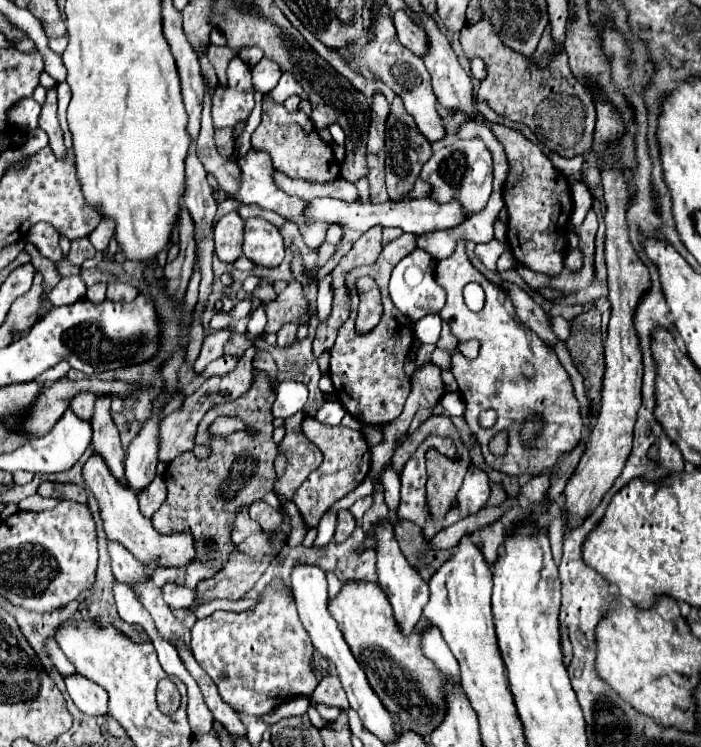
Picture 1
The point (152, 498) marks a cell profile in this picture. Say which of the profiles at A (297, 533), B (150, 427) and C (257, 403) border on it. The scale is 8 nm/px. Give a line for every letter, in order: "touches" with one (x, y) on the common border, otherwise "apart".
A: apart
B: touches (147, 486)
C: touches (165, 498)

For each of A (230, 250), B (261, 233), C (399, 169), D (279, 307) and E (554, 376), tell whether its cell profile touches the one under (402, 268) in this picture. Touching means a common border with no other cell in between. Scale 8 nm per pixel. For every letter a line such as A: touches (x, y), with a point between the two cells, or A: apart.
A: apart
B: apart
C: apart
D: apart
E: touches (443, 289)

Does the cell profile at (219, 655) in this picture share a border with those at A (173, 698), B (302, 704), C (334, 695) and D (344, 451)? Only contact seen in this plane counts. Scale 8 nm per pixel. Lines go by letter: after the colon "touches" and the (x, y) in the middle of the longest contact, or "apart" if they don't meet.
A: apart
B: touches (279, 705)
C: touches (315, 687)
D: apart

